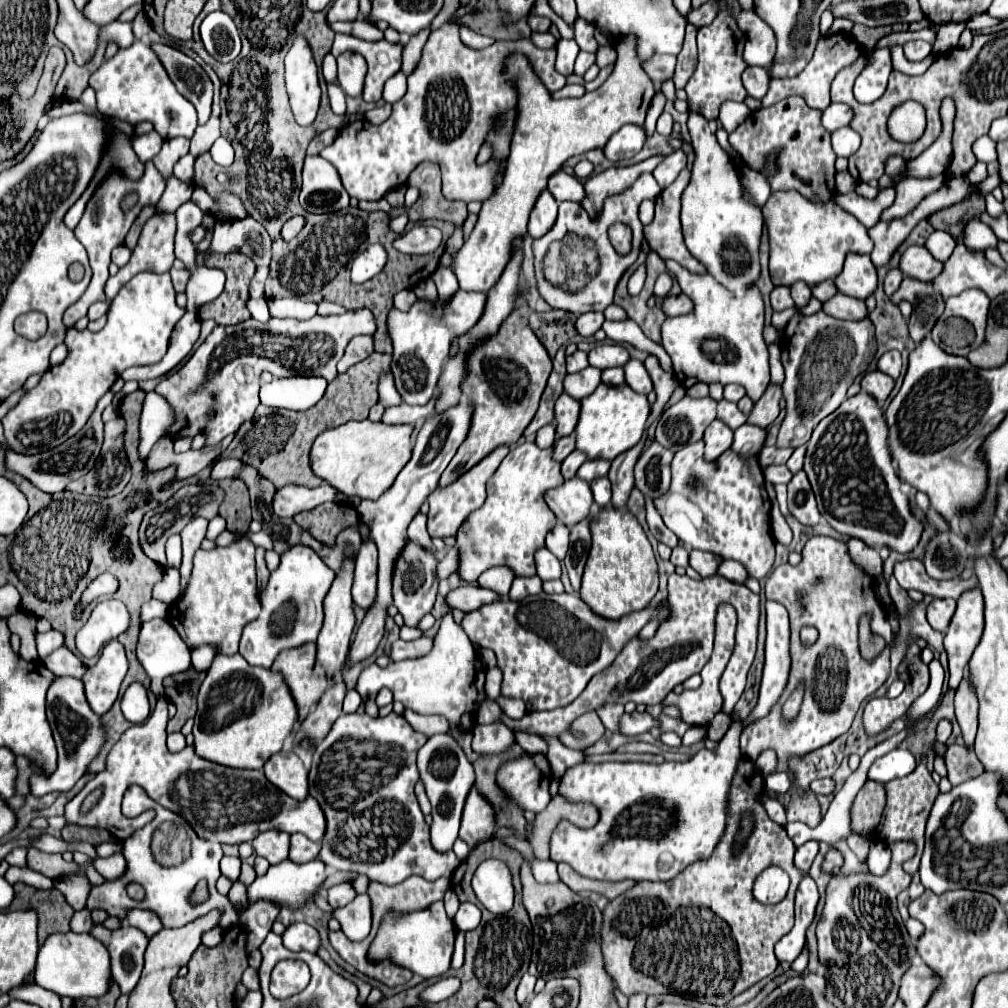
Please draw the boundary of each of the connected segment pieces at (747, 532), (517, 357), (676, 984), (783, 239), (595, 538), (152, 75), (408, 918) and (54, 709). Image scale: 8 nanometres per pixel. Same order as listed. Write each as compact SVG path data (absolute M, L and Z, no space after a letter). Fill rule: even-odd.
M695 441L679 449L671 463L671 487L667 495L653 499L655 509L659 511L663 523L679 537L679 541L689 549L701 549L715 553L721 559L739 561L747 573L755 579L767 577L775 559L775 543L771 537L771 503L765 491L765 479L761 465L755 457L741 457L735 451L727 449L715 461L705 461L703 441Z
M525 303L519 305L507 319L507 325L503 325L503 333L499 333L495 341L487 341L483 349L475 349L471 353L471 365L467 365L471 373L467 373L467 385L463 385L465 397L473 405L471 429L443 471L439 485L449 485L455 481L495 447L517 443L517 439L523 435L523 429L531 423L551 373L551 357L537 335L531 331L527 315L529 307Z
M747 757L739 759L737 771L731 781L731 789L727 795L727 827L723 837L719 839L715 851L711 857L691 863L683 873L679 873L671 881L651 883L651 881L637 881L635 887L625 891L623 895L611 899L607 907L603 909L603 923L601 923L601 951L603 951L603 963L605 971L613 979L615 987L623 995L635 995L635 993L647 993L647 995L661 995L661 993L675 993L683 997L691 997L703 1003L713 1005L725 1005L735 995L749 989L753 983L769 977L777 969L777 957L773 953L775 943L793 927L793 901L795 901L795 889L801 881L799 869L793 865L793 853L795 845L787 837L787 831L781 825L775 825L769 815L765 813L761 805L761 795L765 791L763 785L763 773L761 769ZM745 811L753 811L755 817L755 831L747 839L741 853L735 857L731 847L733 839L739 831L739 817ZM769 865L779 865L785 869L791 877L791 887L787 891L787 897L777 905L763 905L755 901L751 887L755 877L767 869ZM699 937L705 939L705 945L713 945L709 967L705 969L705 953L699 953Z
M777 191L763 205L763 219L769 235L769 273L773 285L805 281L811 287L837 277L847 253L871 253L867 227L851 213L833 205L833 201L807 201L797 191Z
M605 507L589 515L589 523L591 551L579 595L595 613L603 613L603 617L623 617L631 611L641 611L649 605L659 587L657 561L643 527L633 513L615 507Z
M135 41L131 47L119 49L91 75L89 85L97 93L97 109L105 115L117 117L131 125L149 121L163 139L191 137L195 133L195 107L175 89L175 85L167 77L167 71L163 69L163 65L159 65L159 59L143 41Z
M435 901L427 909L411 911L411 913L397 913L387 911L381 919L379 931L369 947L369 961L389 961L397 967L409 969L415 975L421 975L423 979L429 977L441 977L451 963L453 955L453 943L455 943L455 925L451 919L447 919L443 901Z
M55 677L55 681L49 685L46 716L51 725L51 731L53 731L53 739L57 743L59 765L51 777L40 778L38 774L31 776L29 789L31 789L31 795L35 795L35 797L43 797L51 791L59 791L59 793L69 791L79 781L79 777L85 773L89 761L97 757L101 745L105 743L101 721L95 713L91 713L87 699L83 697L83 683L75 677ZM71 703L79 703L79 705L71 705Z

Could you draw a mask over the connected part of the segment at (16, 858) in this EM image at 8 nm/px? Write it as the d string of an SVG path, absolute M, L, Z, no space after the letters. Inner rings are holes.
M15 847L5 857L5 861L9 865L17 865L17 867L25 867L25 859L27 859L27 849L25 847Z

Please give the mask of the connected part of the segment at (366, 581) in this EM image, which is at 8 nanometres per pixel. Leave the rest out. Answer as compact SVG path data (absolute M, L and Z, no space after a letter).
M369 533L369 539L361 541L357 561L355 561L355 581L353 581L353 601L355 601L355 605L359 605L363 609L369 609L375 603L375 595L377 595L375 591L377 591L377 545L371 539L371 533Z

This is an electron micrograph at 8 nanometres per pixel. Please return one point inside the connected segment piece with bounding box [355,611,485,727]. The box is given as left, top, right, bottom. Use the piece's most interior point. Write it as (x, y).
(449, 680)

